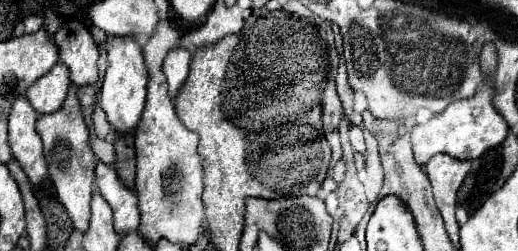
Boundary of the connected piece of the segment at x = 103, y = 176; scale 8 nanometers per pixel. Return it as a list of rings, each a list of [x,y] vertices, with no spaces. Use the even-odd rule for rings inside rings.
[[[98,163],[98,167],[96,167],[96,187],[114,211],[116,233],[126,235],[126,233],[138,231],[140,211],[138,211],[136,193],[130,191],[128,187],[124,187],[124,183],[118,179],[114,167]]]

